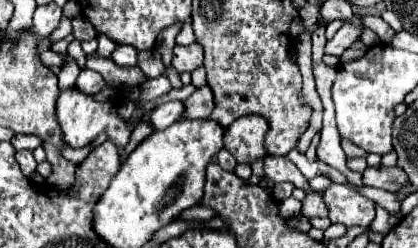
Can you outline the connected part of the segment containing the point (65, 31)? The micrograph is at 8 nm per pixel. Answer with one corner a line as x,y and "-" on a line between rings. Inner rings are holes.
66,17
60,21
60,25
56,27
56,31
52,31
52,37
50,37
52,43
56,43
56,41
60,41
60,39
64,39
64,37
68,37
68,35
72,33
70,21
72,21
72,19
66,19

